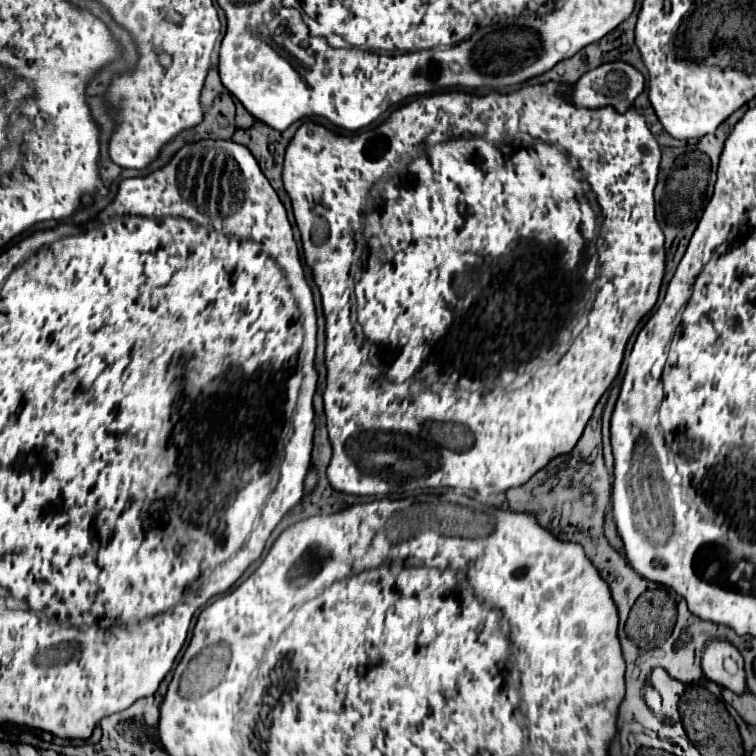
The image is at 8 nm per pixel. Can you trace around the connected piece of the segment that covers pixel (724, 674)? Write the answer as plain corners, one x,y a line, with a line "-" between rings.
712,639
706,643
702,651
702,671
710,681
732,689
734,693
746,691
744,659
740,651
724,639

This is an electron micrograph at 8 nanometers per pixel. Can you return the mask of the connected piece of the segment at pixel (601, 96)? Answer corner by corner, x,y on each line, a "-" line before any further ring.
612,61
584,73
576,83
572,83
572,105
586,109
614,107
618,113
626,113
642,91
644,91
644,75
624,61

